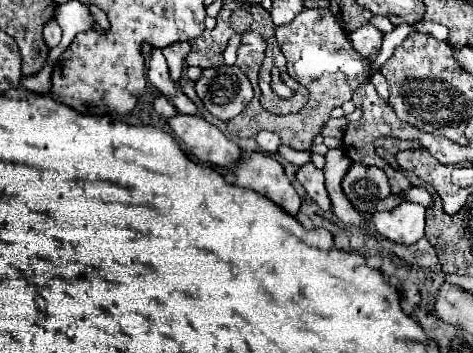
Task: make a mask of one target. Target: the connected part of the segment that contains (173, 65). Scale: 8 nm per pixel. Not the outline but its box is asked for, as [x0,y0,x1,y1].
[163,42,189,82]

